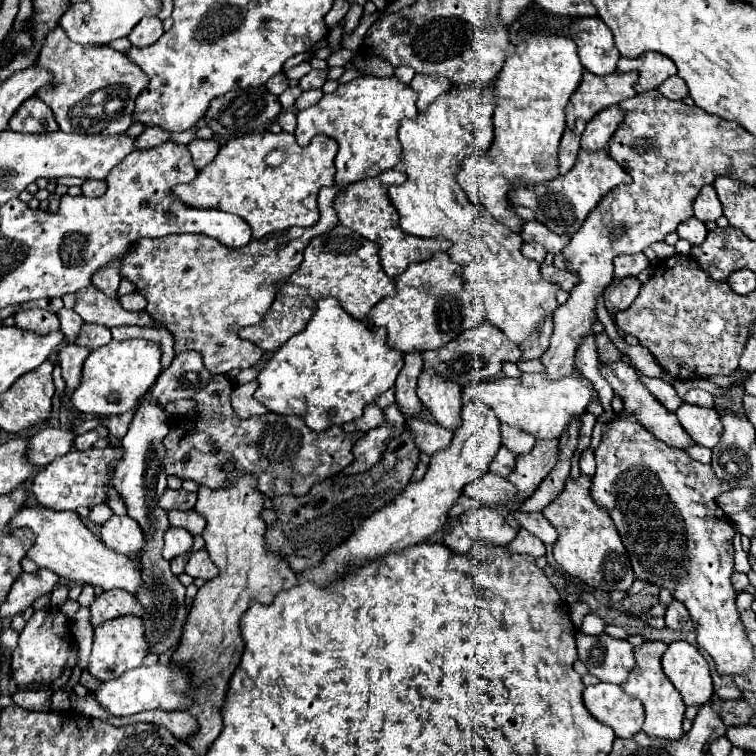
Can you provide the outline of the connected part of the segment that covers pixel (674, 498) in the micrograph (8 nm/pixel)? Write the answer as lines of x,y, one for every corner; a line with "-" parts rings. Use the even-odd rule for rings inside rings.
626,415
614,417
602,427
602,441
596,449
596,475
592,477
590,491
592,499
606,507
612,515
622,543
628,549
636,577
658,587
666,587
674,599
688,607
698,635
698,645
712,655
718,671
724,675
738,675
748,671
754,661
752,645
748,643
744,625
738,619
734,599
736,591
730,583
734,573
732,539
736,529
724,521
728,517
716,505
716,497
724,491
730,491
730,487
714,475
710,465
694,461
682,449
666,447
662,441
654,439
654,435
646,431
634,415

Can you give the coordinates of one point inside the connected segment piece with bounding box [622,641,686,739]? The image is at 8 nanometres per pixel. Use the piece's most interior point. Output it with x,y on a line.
664,709

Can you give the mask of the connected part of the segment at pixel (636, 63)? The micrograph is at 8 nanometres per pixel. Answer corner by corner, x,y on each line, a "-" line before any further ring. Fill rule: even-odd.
648,51
636,59
622,57
618,61
618,73
626,73
626,71
638,71
638,75
640,75
638,85
642,89
636,89
636,91
642,93
642,91
656,89
664,79
676,75
676,65
666,55

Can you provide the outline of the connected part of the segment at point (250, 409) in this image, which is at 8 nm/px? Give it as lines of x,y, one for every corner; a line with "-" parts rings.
250,381
244,385
236,385
232,391
232,407
238,417
254,417
254,415
264,415
266,407
254,399
254,391
258,387
258,381

